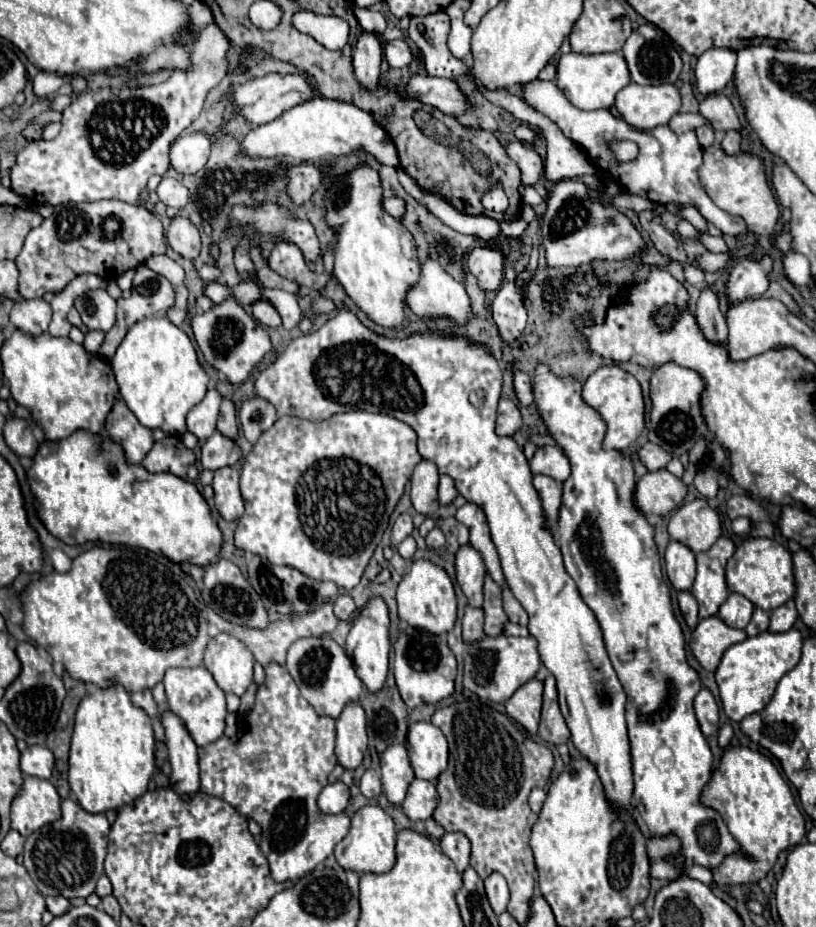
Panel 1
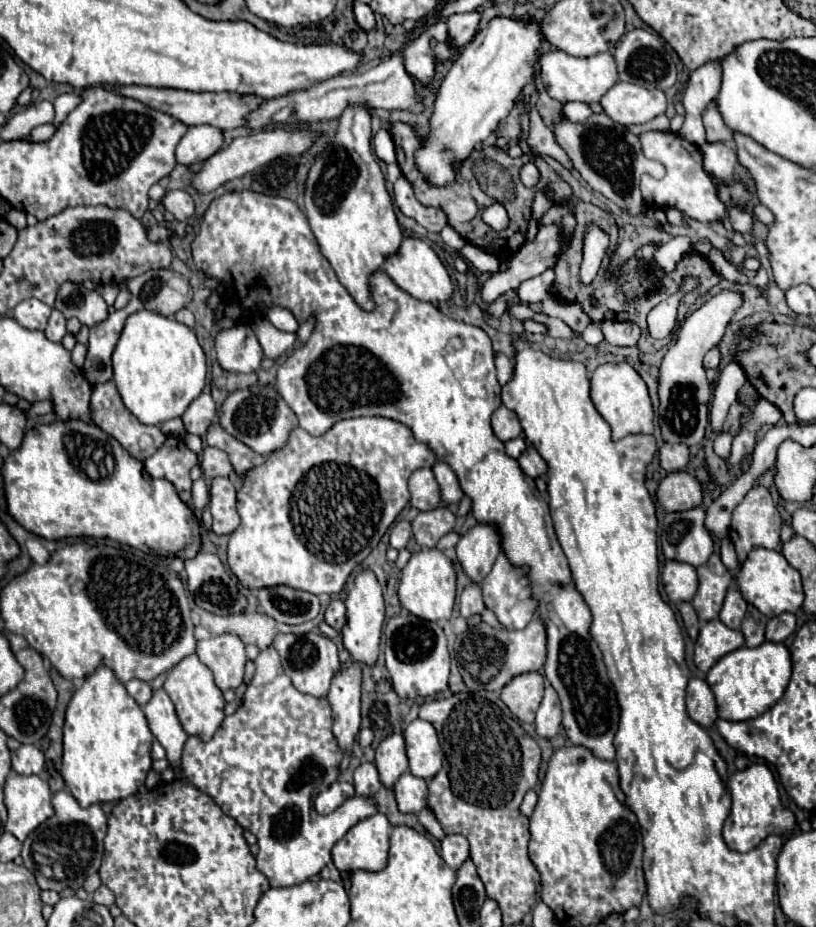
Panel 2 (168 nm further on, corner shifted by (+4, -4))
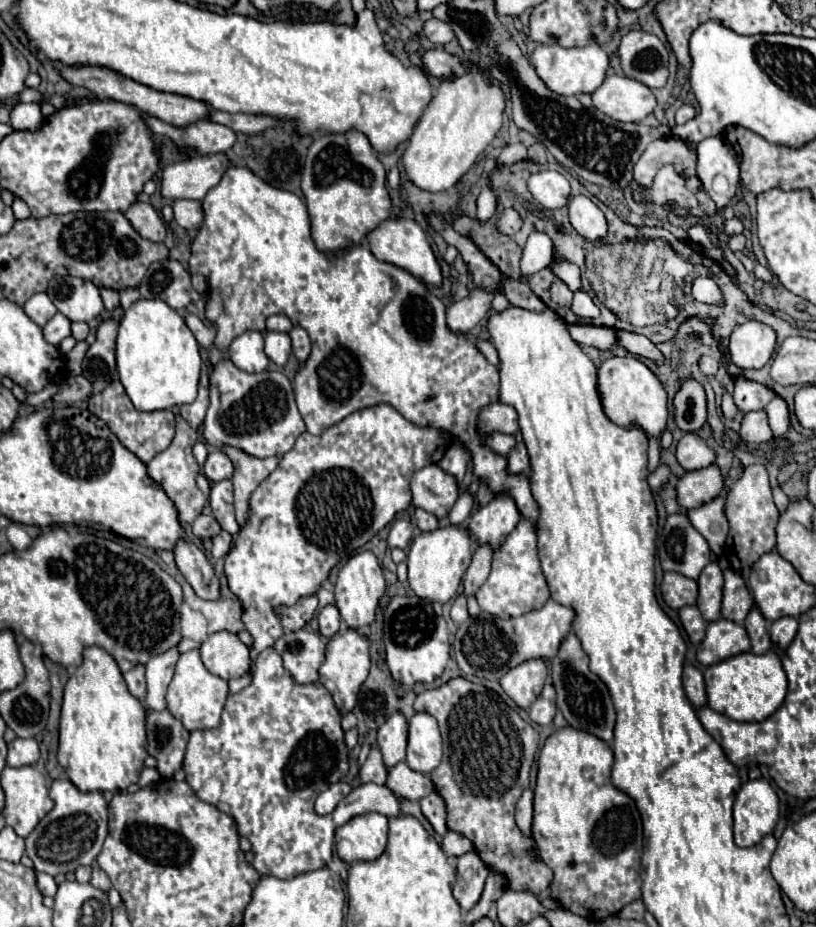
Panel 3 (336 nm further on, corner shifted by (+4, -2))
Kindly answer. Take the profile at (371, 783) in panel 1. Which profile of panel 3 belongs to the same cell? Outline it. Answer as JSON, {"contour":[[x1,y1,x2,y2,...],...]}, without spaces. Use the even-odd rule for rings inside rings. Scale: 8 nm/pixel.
{"contour":[[377,747,371,749,367,761,361,765,361,769,359,769,359,781,361,783,385,785,385,781,387,781,387,769,383,765,383,757,381,757,381,751]]}

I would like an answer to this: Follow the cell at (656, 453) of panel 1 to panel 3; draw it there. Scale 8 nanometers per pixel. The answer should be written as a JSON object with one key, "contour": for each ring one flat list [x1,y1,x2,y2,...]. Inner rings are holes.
{"contour":[[687,433,679,439,675,457,685,471,709,467,715,461,713,449,703,439,699,439,695,433]]}

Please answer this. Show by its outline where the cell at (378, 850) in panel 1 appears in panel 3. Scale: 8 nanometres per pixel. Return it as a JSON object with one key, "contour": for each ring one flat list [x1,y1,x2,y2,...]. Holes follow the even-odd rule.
{"contour":[[365,813,347,821,335,833,337,855,345,863,375,861,387,845,387,817]]}

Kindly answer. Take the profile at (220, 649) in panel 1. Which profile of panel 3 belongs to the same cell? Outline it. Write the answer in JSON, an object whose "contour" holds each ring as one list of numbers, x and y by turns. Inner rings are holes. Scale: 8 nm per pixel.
{"contour":[[217,631,201,643,199,651,203,665,225,681,237,679,249,671,249,649,235,633]]}

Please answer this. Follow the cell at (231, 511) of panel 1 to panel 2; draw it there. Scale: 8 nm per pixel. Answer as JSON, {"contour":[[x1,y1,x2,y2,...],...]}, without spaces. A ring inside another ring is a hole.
{"contour":[[215,477,211,483,211,515,213,533,229,535,239,525,239,515,235,509,235,487,227,477]]}

